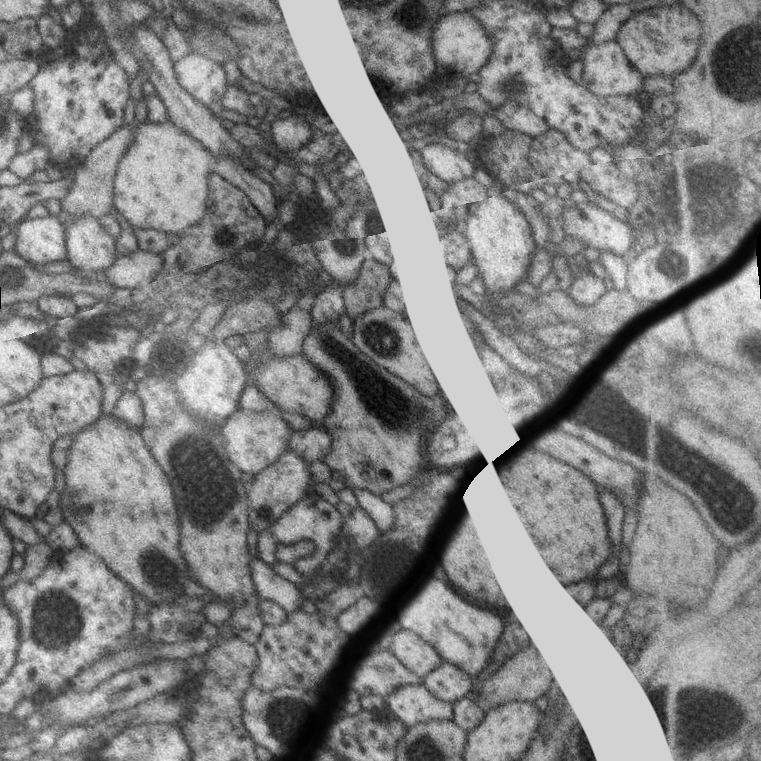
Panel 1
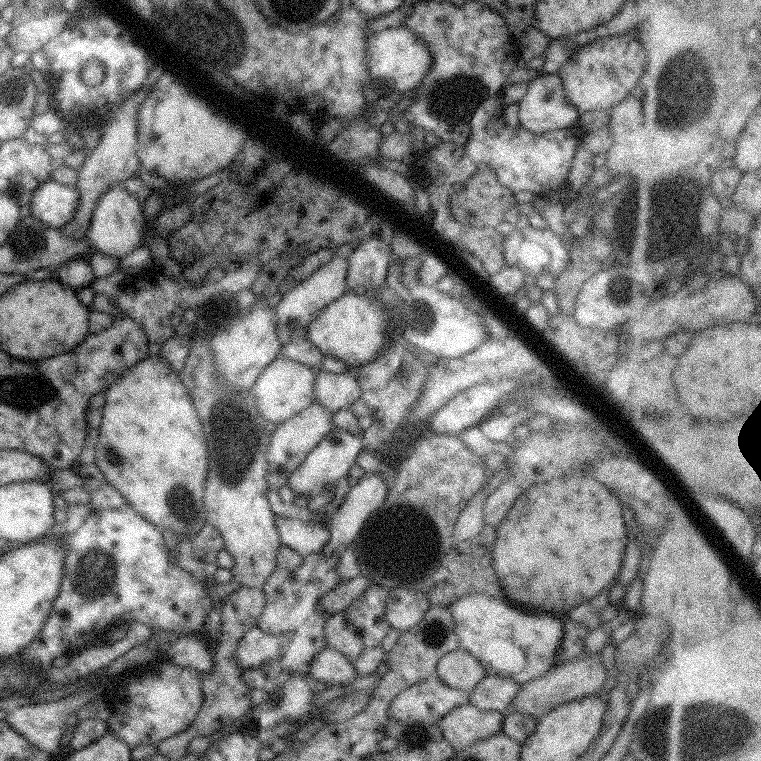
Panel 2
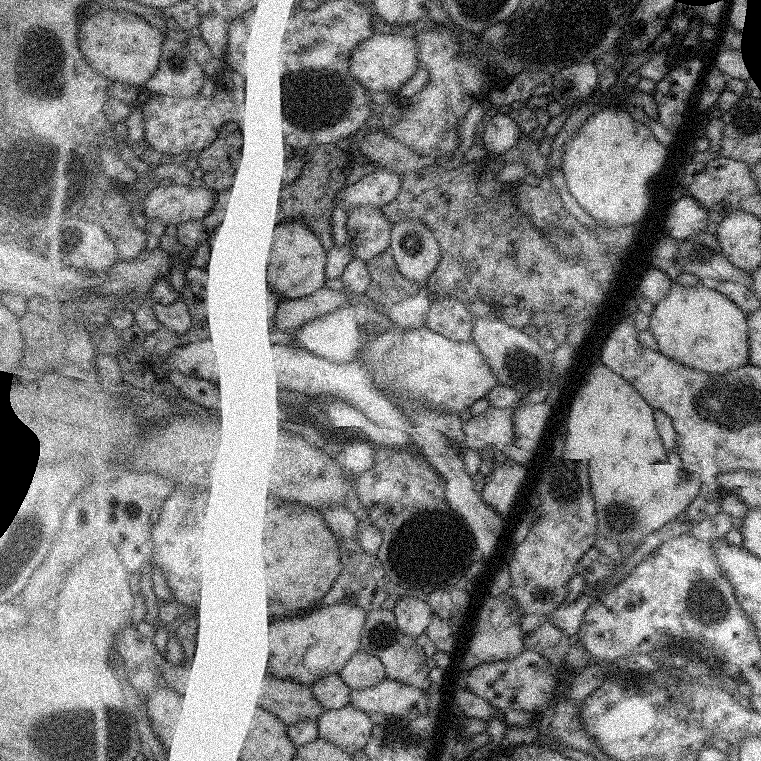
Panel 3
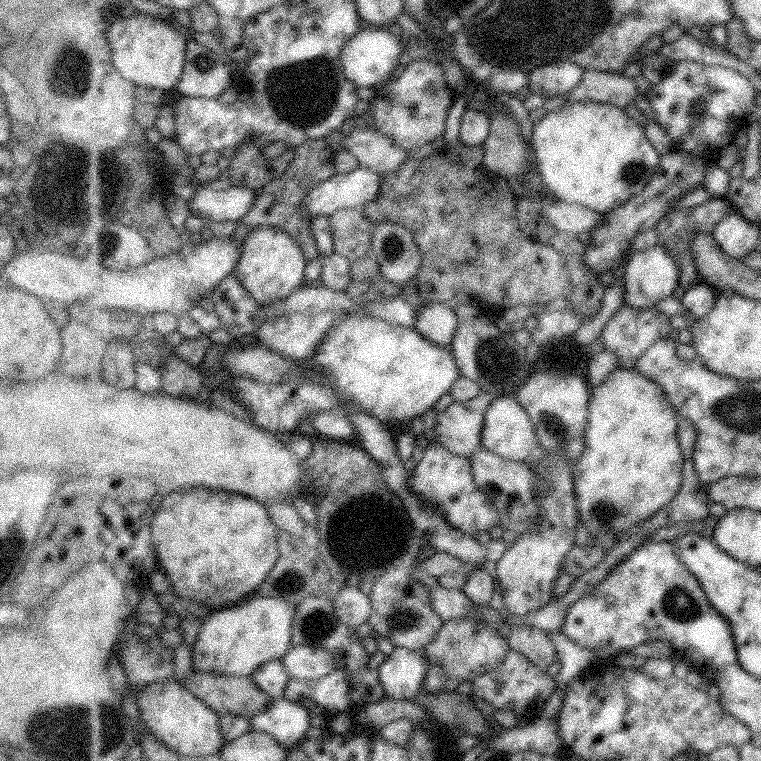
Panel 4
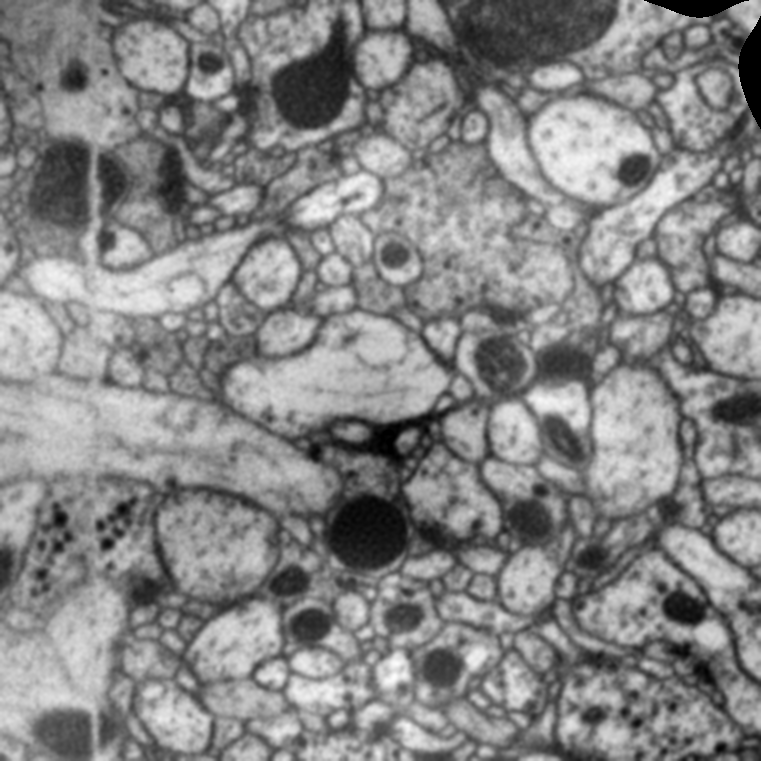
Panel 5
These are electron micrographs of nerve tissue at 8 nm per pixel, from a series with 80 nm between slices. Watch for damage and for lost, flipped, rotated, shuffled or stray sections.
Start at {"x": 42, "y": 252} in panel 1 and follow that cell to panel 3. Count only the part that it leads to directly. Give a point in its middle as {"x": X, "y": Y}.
{"x": 685, "y": 219}

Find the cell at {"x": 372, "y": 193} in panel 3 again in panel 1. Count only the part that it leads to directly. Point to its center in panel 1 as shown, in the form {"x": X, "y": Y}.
{"x": 447, "y": 165}

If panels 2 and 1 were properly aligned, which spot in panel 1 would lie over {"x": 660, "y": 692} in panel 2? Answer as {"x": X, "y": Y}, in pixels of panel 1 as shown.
{"x": 654, "y": 673}

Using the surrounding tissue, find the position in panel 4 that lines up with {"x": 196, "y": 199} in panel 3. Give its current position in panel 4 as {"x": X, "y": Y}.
{"x": 226, "y": 202}

